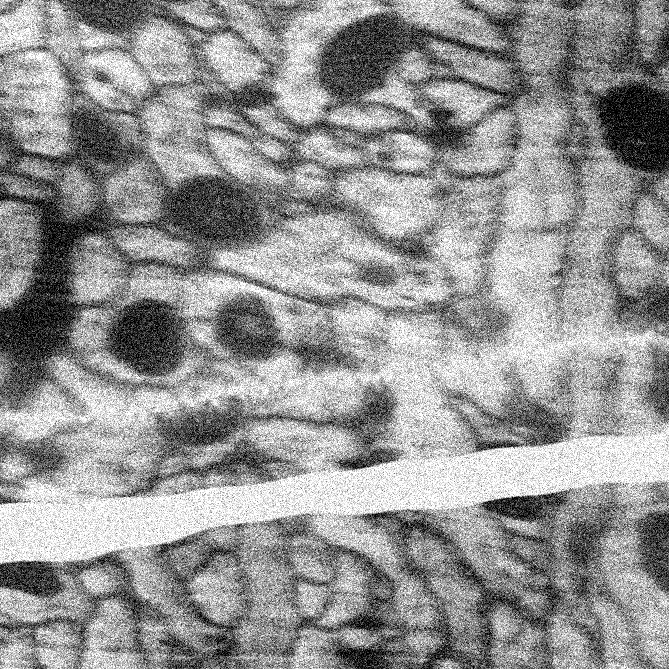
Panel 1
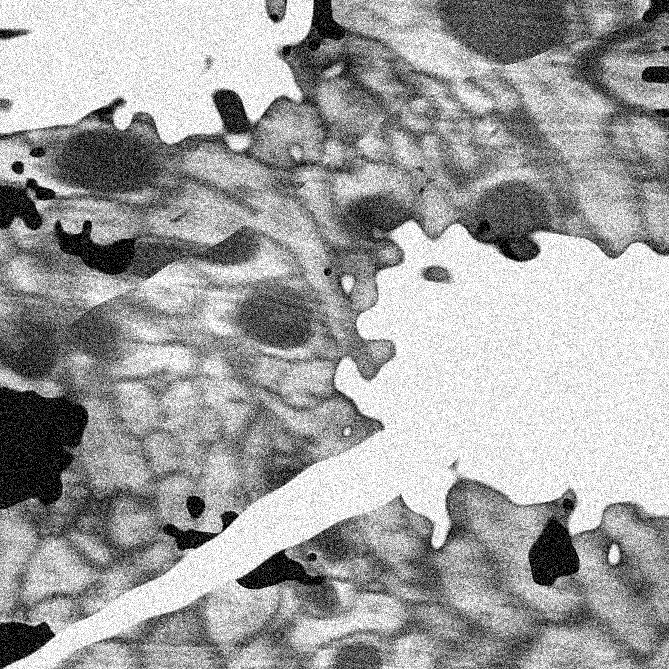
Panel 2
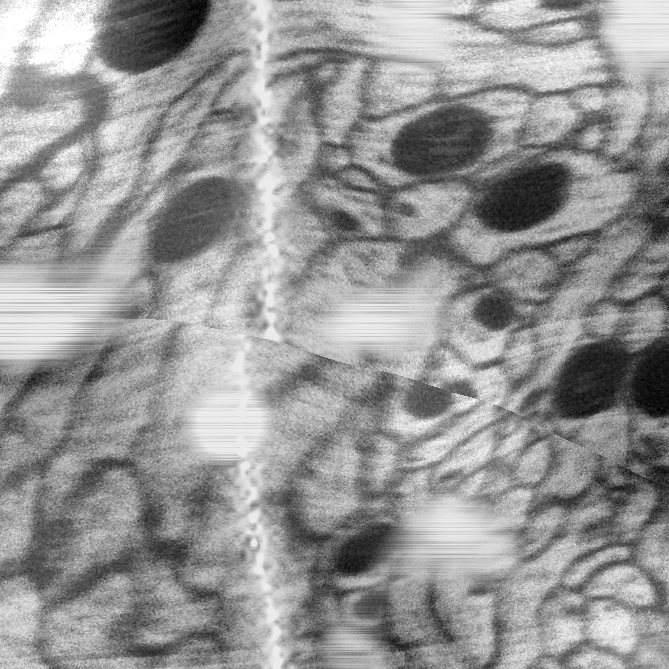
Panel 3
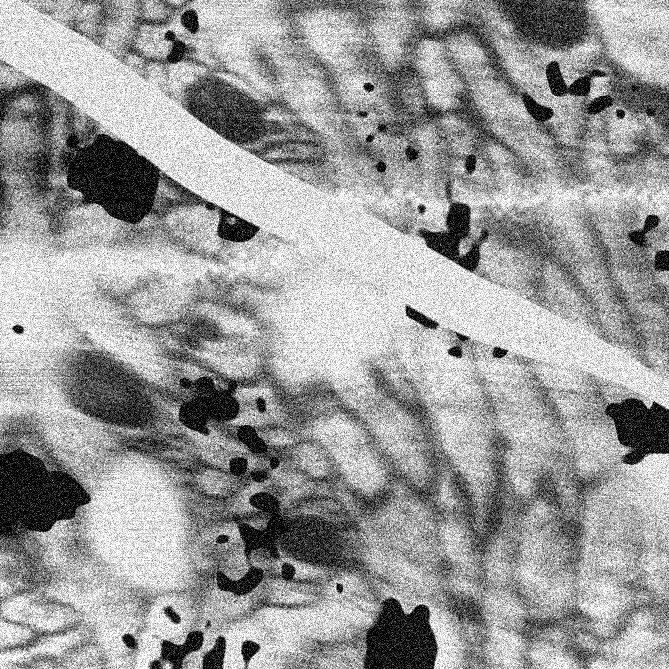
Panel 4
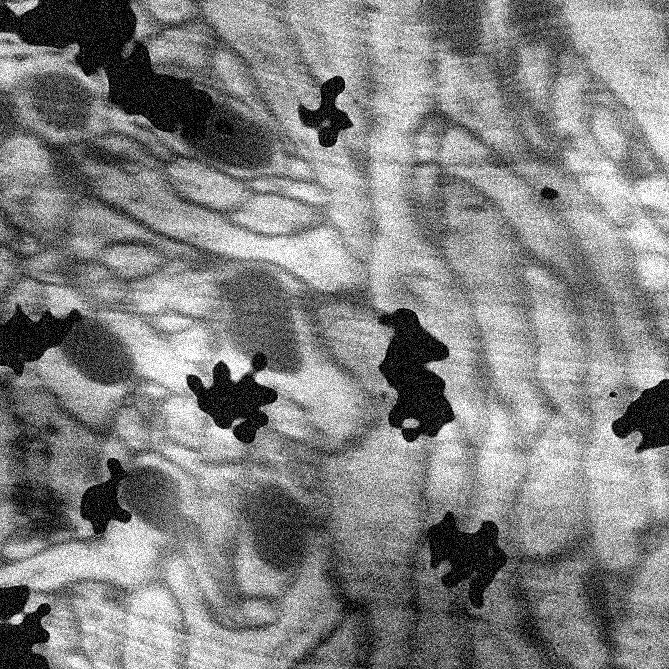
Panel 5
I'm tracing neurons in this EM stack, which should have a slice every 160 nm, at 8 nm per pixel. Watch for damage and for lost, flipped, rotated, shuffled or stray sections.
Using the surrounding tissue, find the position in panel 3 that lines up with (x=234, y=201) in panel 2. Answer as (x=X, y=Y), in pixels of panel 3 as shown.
(x=423, y=231)

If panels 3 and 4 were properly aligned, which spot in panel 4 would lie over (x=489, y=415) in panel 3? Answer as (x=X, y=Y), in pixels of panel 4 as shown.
(x=217, y=432)

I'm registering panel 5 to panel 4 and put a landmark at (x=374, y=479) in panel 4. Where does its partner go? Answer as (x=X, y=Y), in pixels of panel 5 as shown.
(x=353, y=448)

